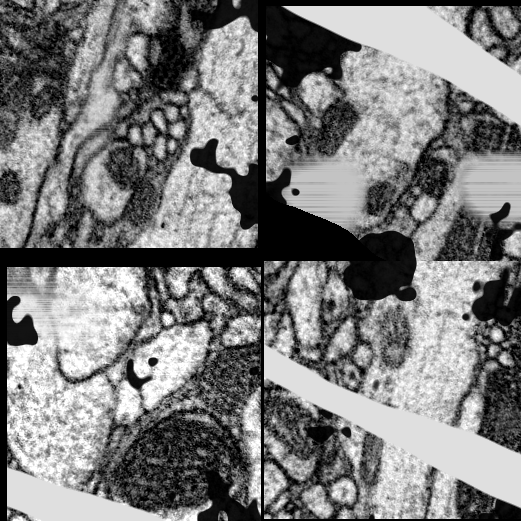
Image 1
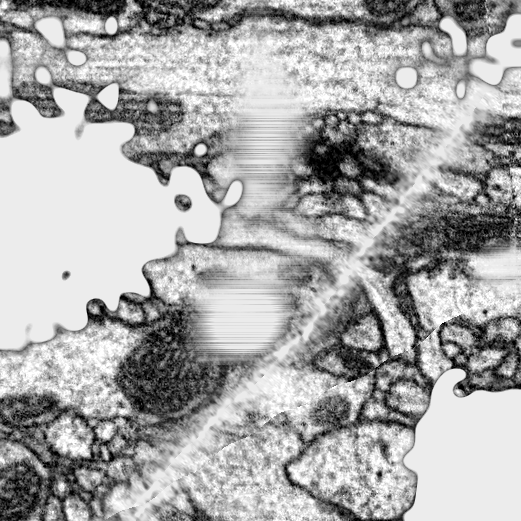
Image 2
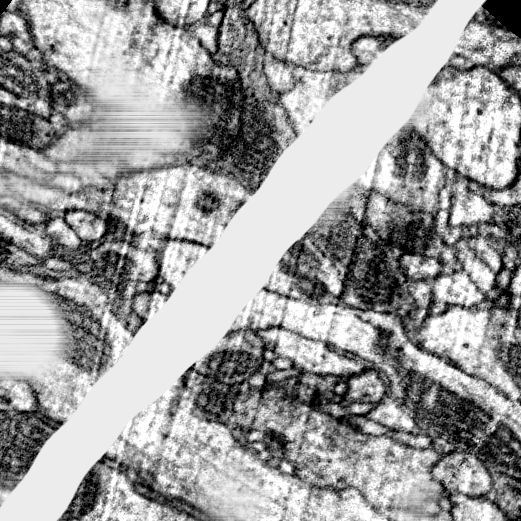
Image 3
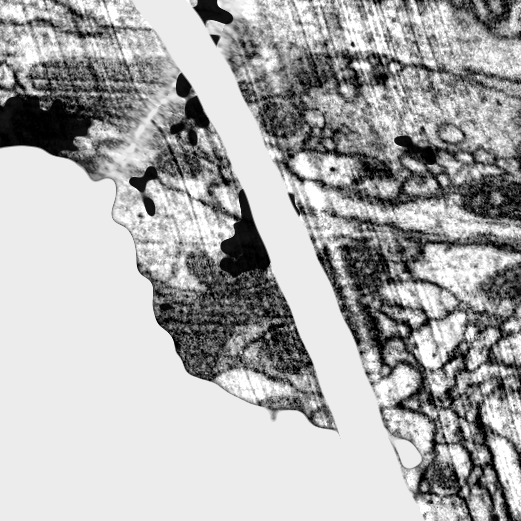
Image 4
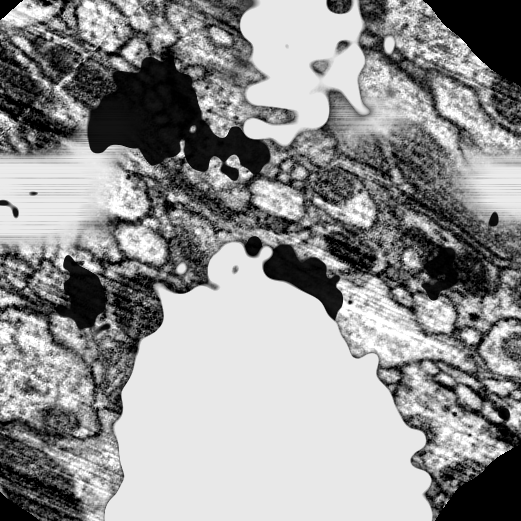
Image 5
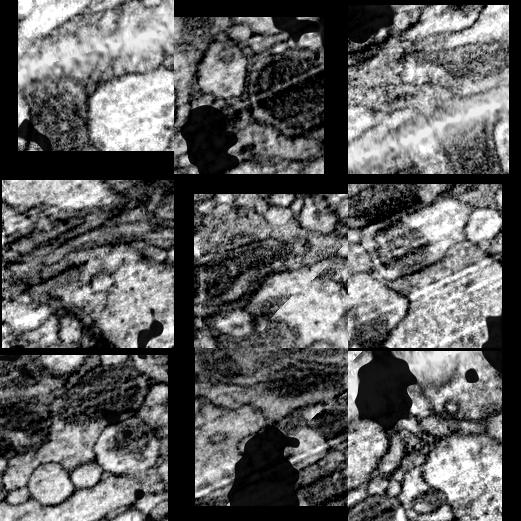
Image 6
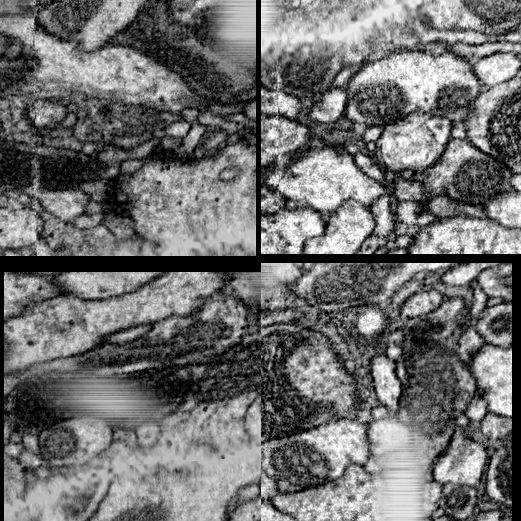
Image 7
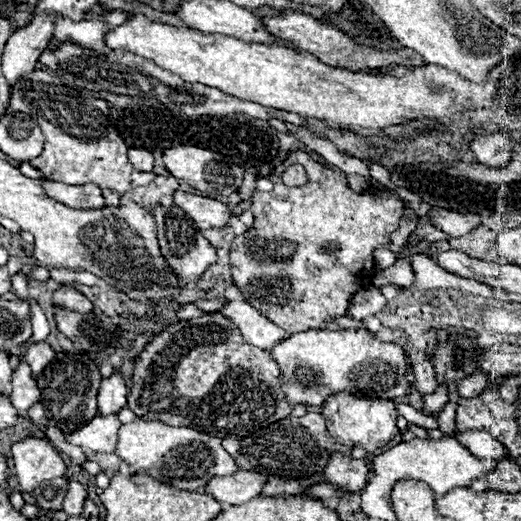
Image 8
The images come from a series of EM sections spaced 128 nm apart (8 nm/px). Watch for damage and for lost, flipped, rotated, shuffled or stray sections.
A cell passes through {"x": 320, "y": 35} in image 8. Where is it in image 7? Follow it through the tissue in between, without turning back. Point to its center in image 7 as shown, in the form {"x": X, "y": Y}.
{"x": 8, "y": 294}

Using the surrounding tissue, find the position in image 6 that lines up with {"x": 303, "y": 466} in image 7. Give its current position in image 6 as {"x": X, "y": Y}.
{"x": 419, "y": 250}

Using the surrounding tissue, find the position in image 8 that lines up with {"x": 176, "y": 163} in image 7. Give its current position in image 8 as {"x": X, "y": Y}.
{"x": 361, "y": 179}

